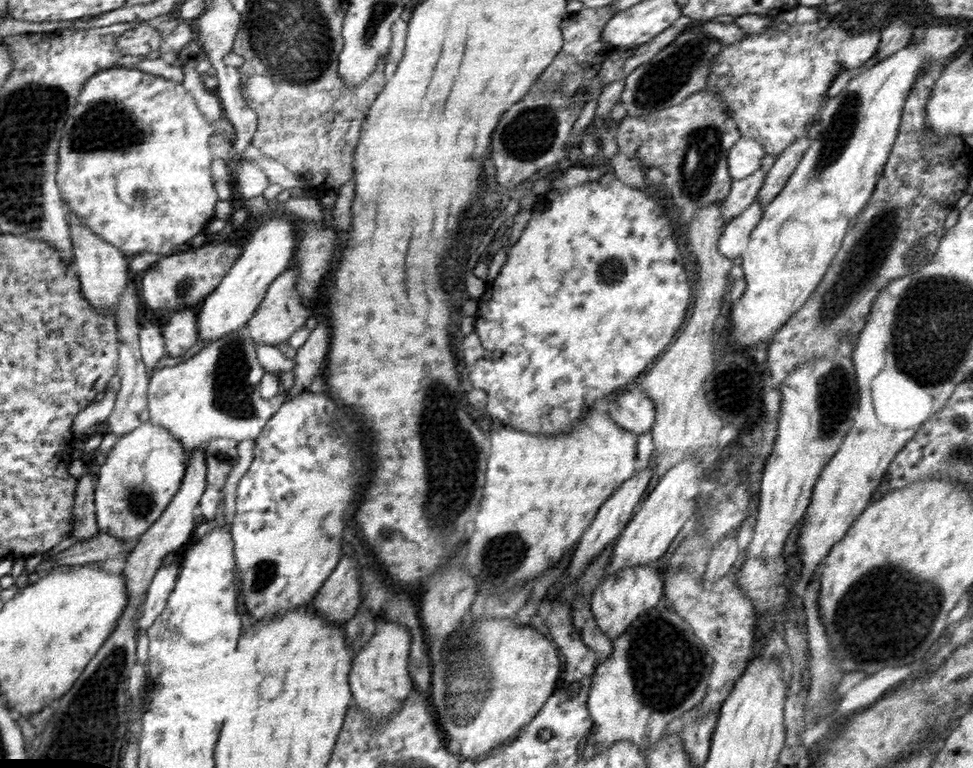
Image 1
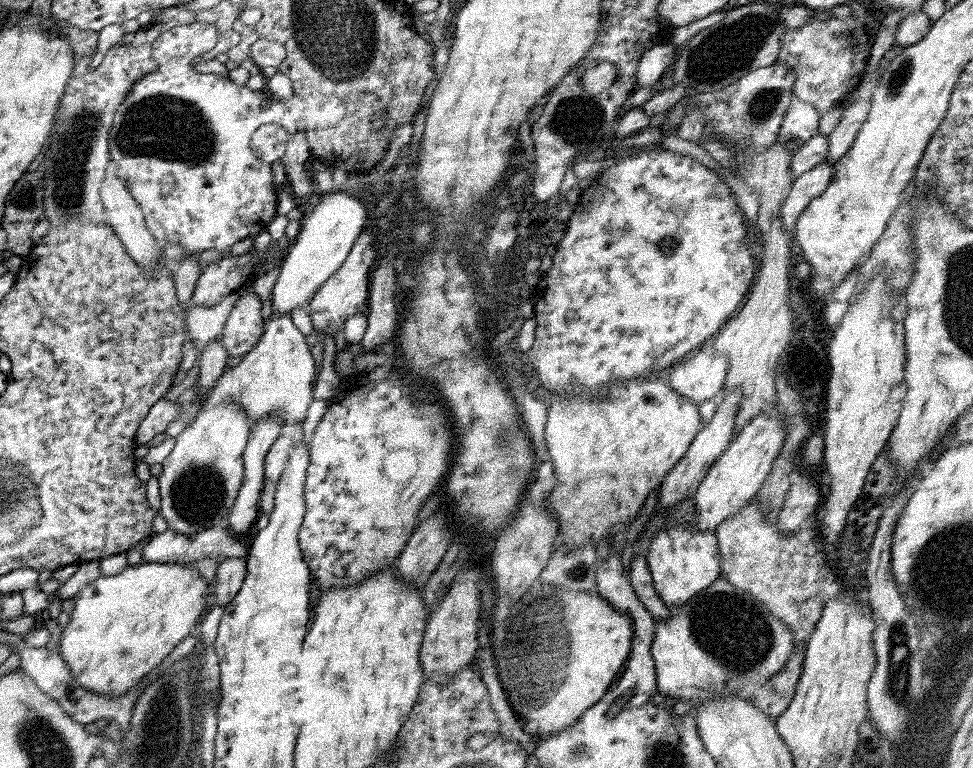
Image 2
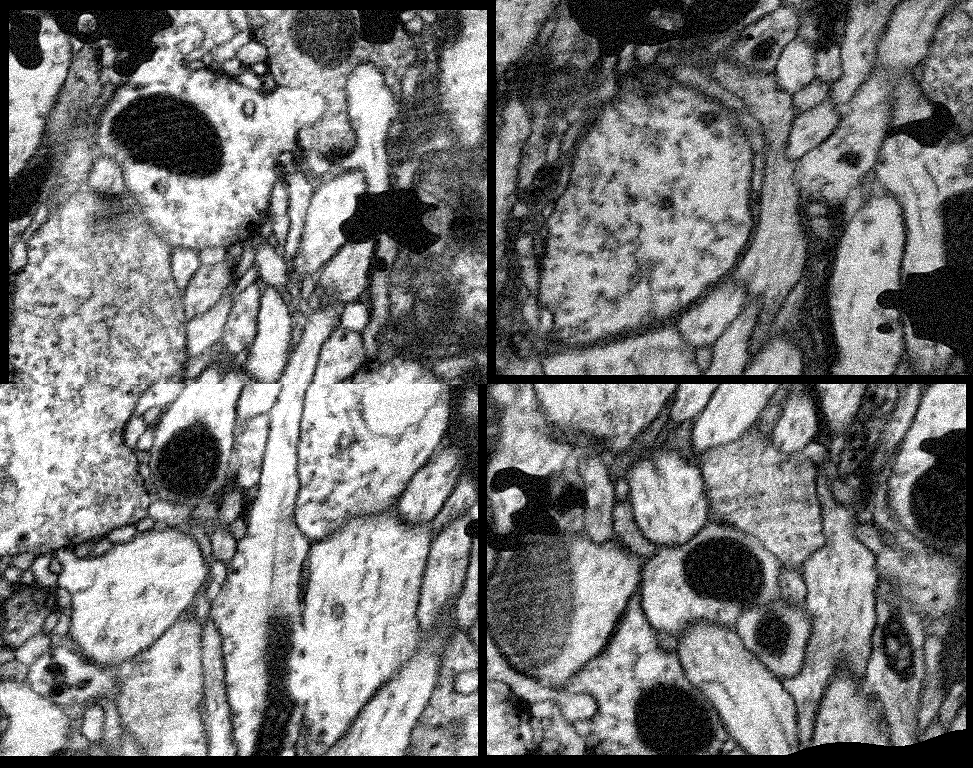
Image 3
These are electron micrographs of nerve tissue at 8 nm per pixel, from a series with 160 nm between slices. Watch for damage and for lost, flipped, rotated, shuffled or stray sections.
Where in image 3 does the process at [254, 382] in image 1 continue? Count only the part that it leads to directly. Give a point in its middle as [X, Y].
[267, 359]

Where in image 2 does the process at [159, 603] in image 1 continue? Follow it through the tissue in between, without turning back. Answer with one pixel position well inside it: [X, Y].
[231, 575]

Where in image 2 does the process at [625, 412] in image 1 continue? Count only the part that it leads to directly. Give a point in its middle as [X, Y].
[701, 377]

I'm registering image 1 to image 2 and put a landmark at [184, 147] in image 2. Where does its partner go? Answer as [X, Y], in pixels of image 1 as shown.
[134, 143]

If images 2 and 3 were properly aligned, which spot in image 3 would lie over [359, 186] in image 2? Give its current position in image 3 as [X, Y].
[351, 183]

